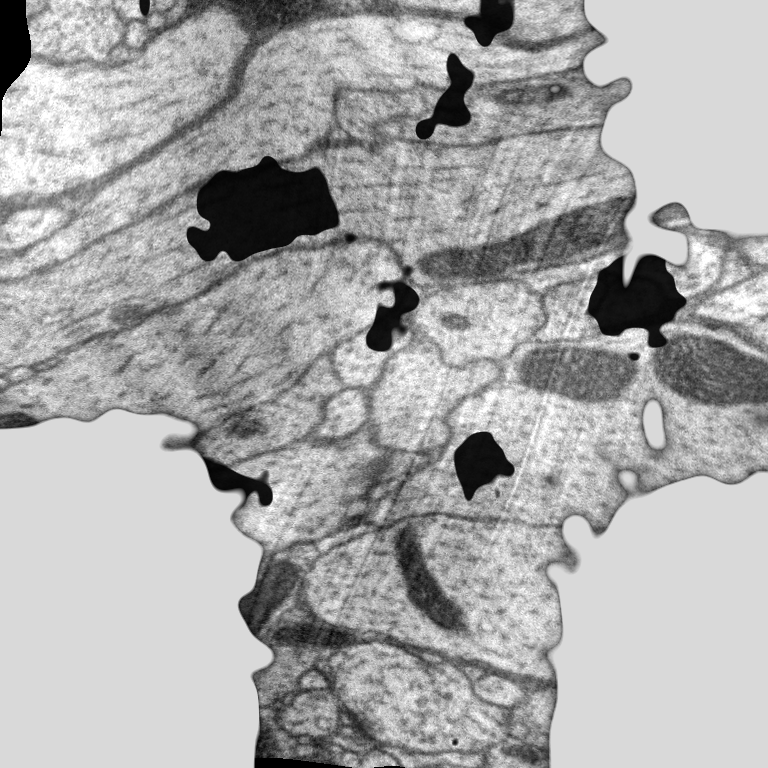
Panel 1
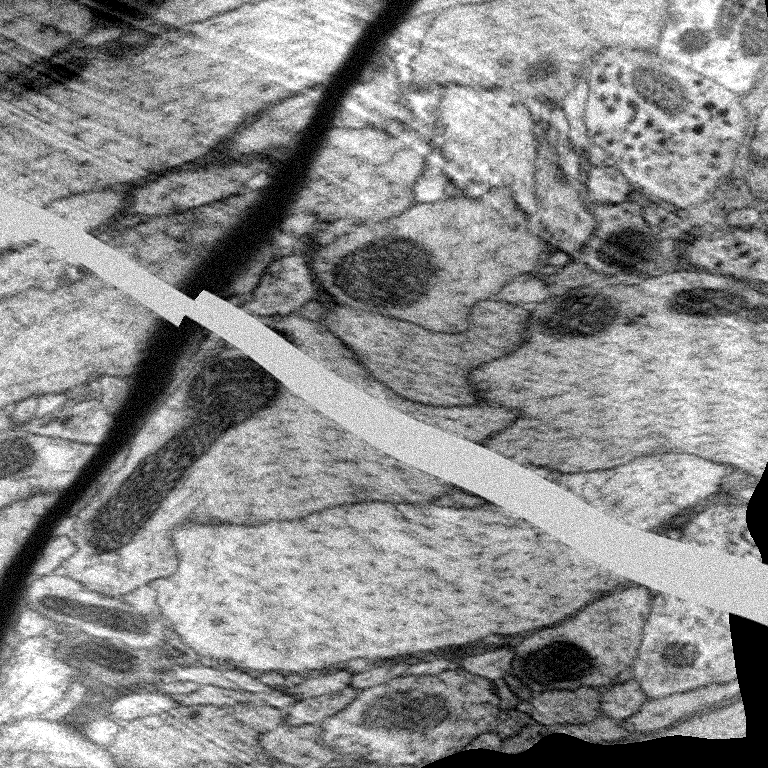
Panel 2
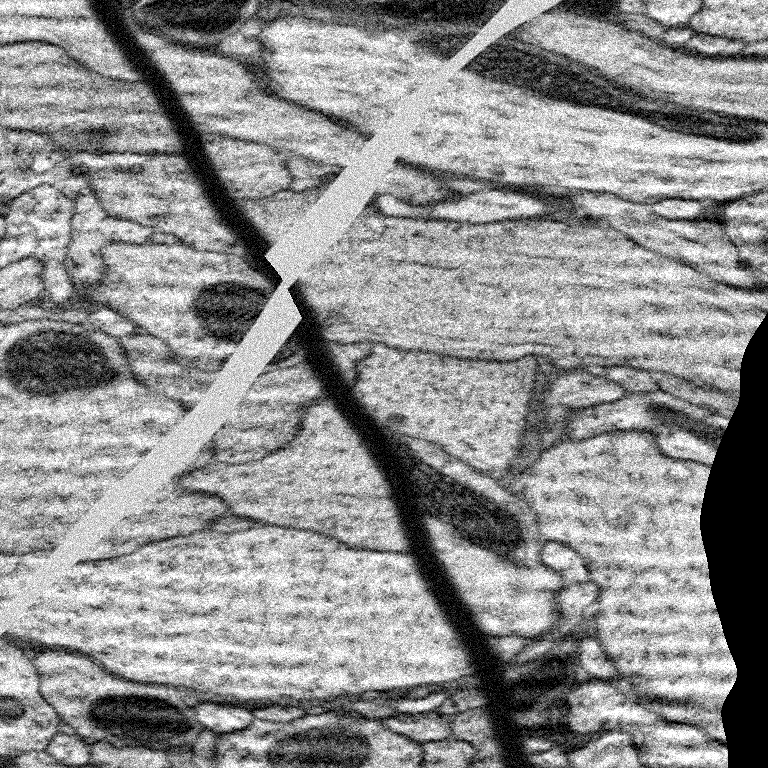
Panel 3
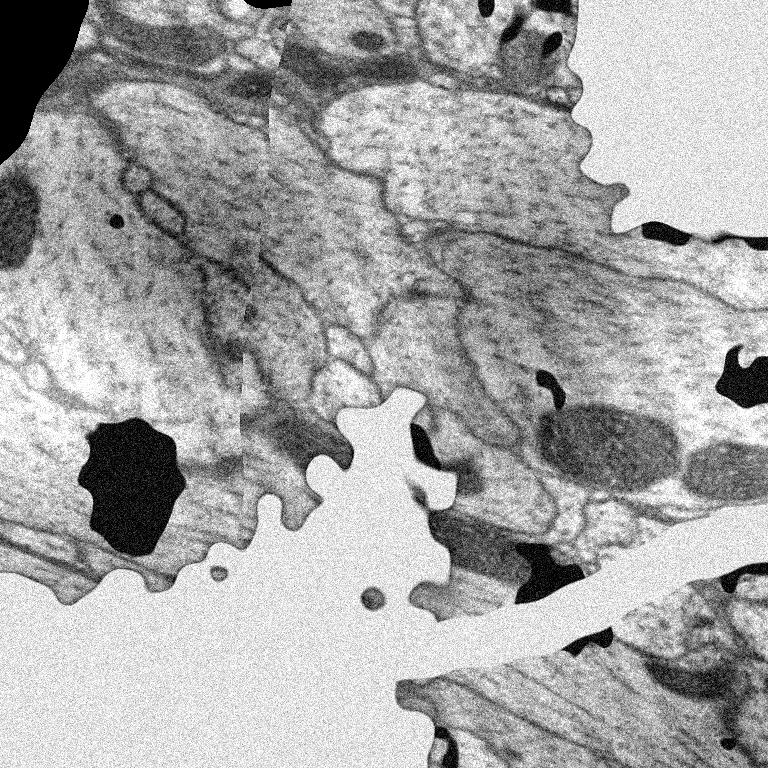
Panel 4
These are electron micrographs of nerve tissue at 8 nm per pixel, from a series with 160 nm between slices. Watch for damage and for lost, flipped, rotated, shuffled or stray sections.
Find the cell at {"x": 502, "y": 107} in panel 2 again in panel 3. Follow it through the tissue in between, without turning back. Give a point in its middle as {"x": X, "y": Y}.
{"x": 93, "y": 228}

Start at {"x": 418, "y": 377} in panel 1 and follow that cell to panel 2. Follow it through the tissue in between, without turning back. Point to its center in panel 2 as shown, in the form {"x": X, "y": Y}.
{"x": 420, "y": 366}

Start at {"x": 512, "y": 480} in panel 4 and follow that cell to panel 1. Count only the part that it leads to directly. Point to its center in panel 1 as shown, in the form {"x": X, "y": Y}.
{"x": 485, "y": 321}

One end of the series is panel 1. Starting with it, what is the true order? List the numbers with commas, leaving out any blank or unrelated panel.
1, 4, 3, 2

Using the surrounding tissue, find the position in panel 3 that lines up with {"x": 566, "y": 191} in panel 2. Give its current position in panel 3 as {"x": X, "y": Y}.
{"x": 38, "y": 246}

